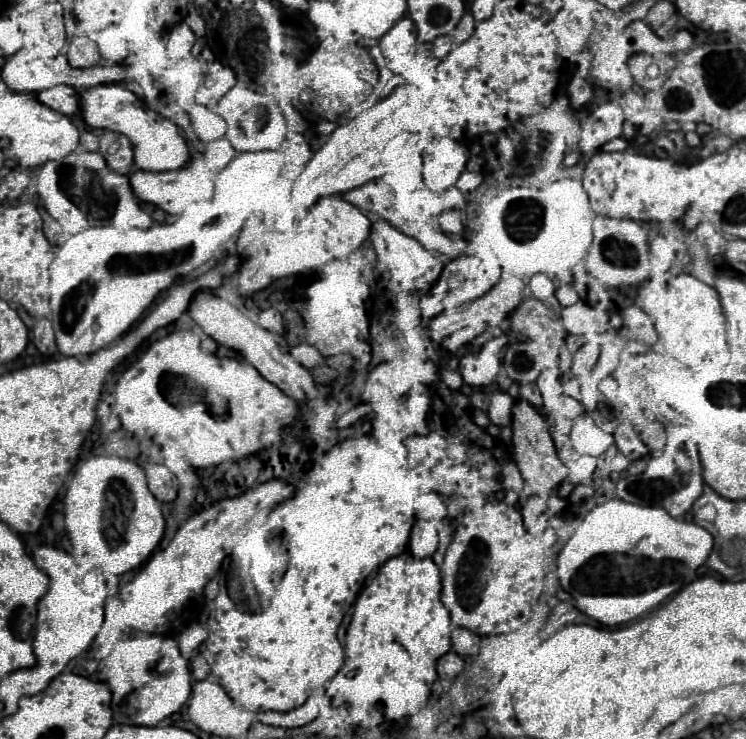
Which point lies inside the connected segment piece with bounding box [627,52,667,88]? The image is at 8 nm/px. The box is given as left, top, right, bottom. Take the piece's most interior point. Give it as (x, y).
(637, 62)

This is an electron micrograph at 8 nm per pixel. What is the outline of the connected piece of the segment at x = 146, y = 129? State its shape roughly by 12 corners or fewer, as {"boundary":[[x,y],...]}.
{"boundary":[[121,84],[79,92],[87,126],[125,134],[141,170],[189,158],[171,120]]}

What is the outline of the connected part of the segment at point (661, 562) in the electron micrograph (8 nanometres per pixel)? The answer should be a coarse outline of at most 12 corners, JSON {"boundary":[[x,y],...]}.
{"boundary":[[609,498],[555,572],[599,624],[635,622],[705,562],[711,532]]}

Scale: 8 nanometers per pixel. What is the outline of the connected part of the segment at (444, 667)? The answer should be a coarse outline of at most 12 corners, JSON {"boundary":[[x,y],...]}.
{"boundary":[[455,652],[437,660],[437,678],[451,680],[463,668],[463,660]]}

